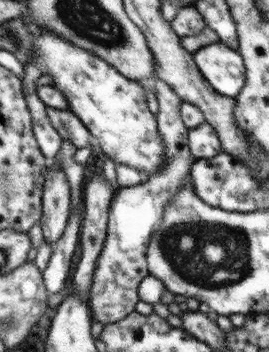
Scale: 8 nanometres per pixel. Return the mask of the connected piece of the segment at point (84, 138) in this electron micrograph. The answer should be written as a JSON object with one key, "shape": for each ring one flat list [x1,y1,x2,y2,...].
{"shape":[[49,105,45,109,50,123,63,141,71,141,77,148,87,147,91,143,91,133,72,111,60,110]]}

